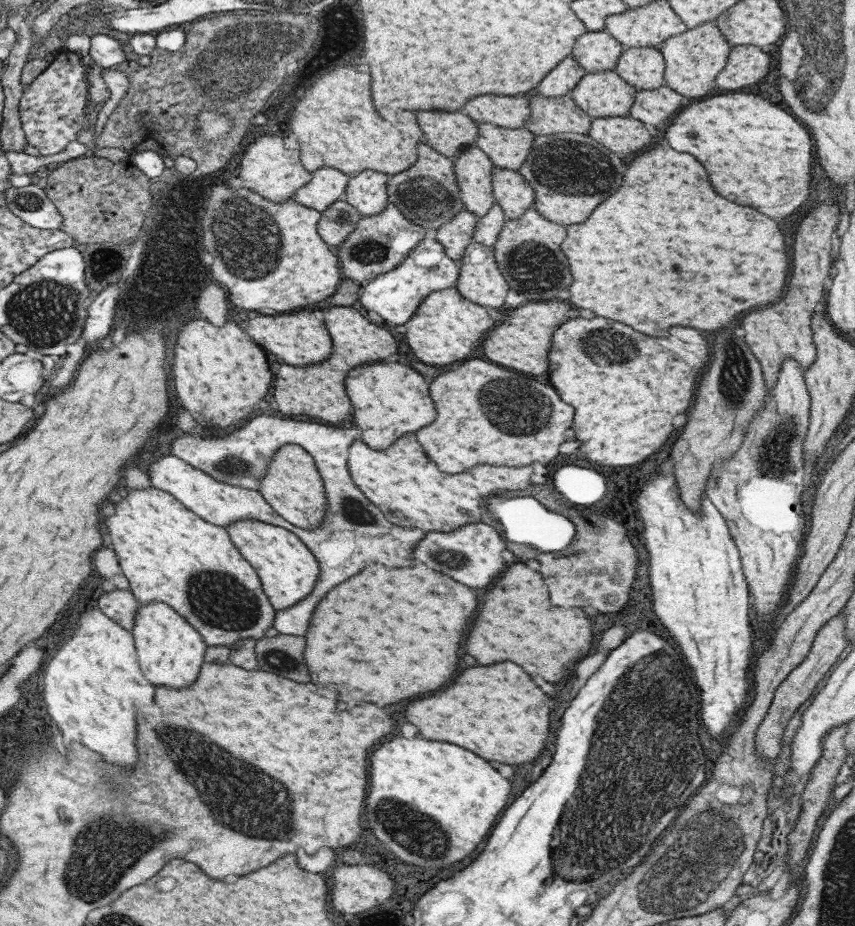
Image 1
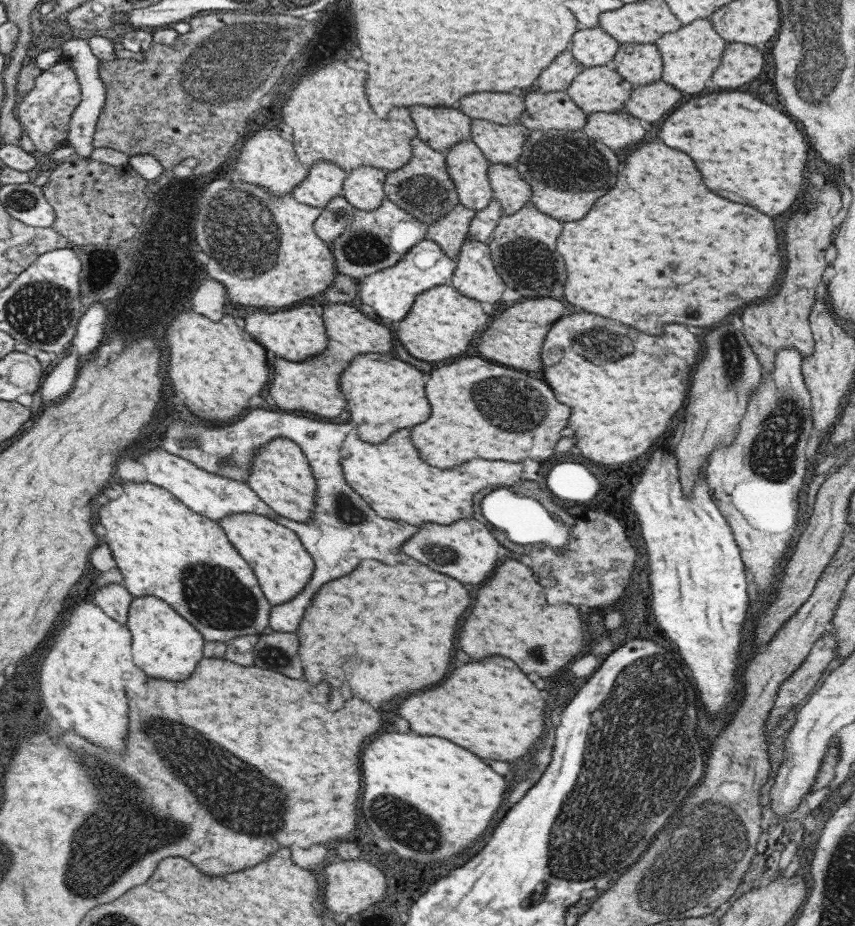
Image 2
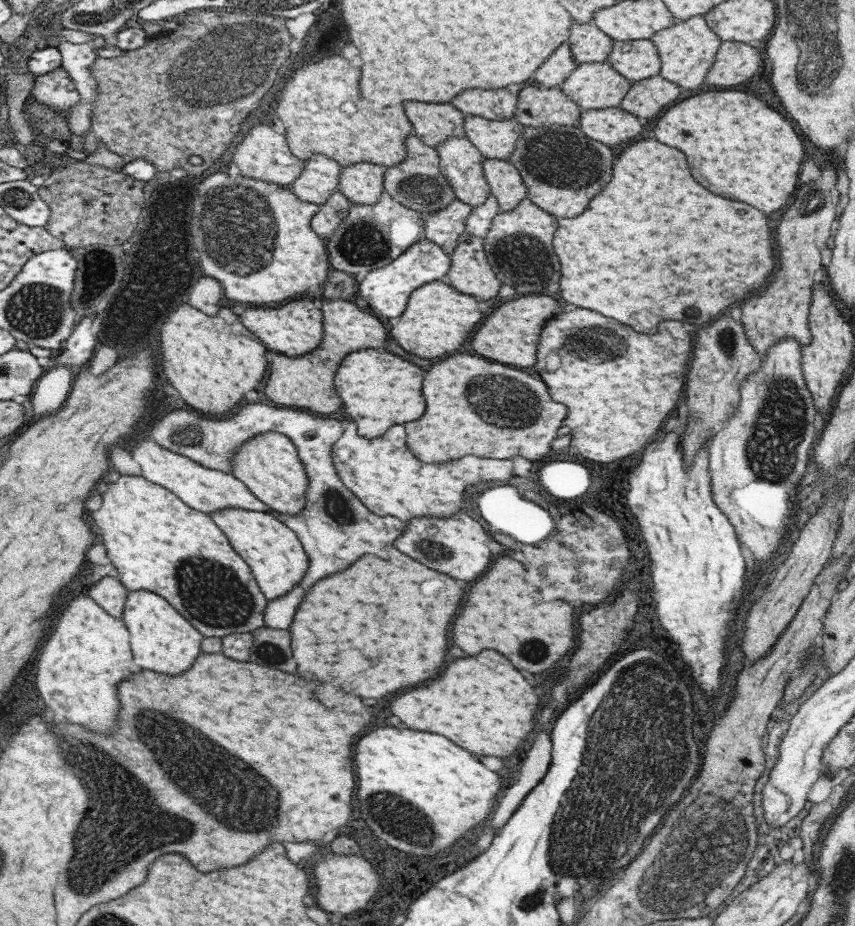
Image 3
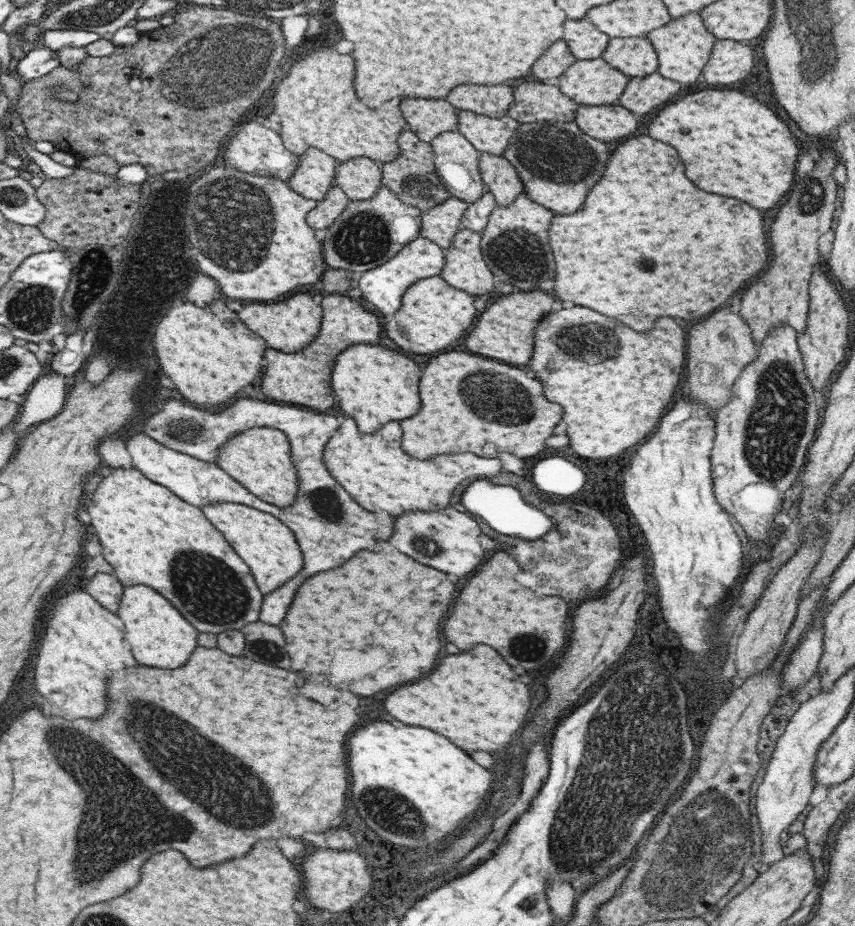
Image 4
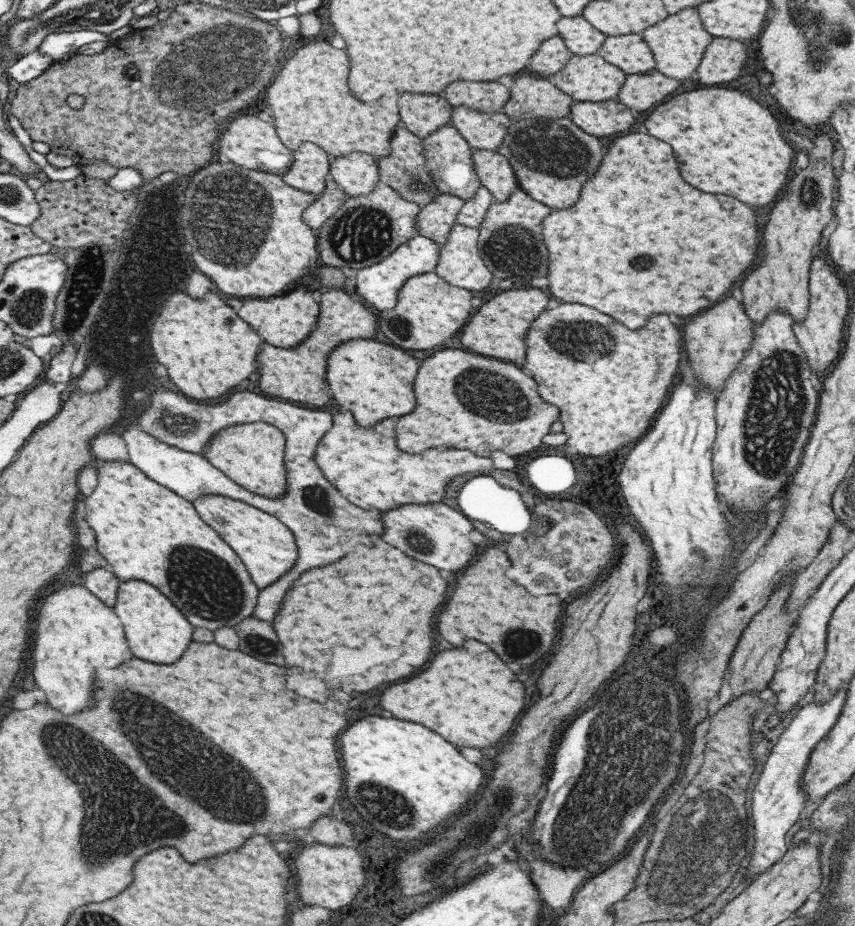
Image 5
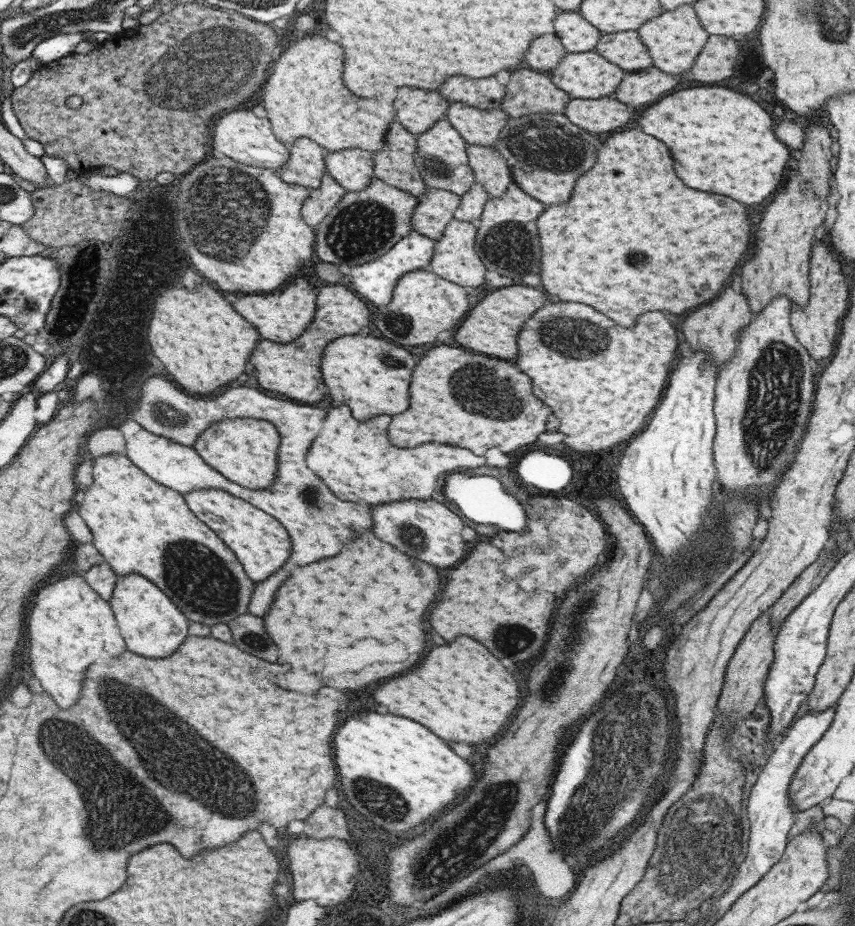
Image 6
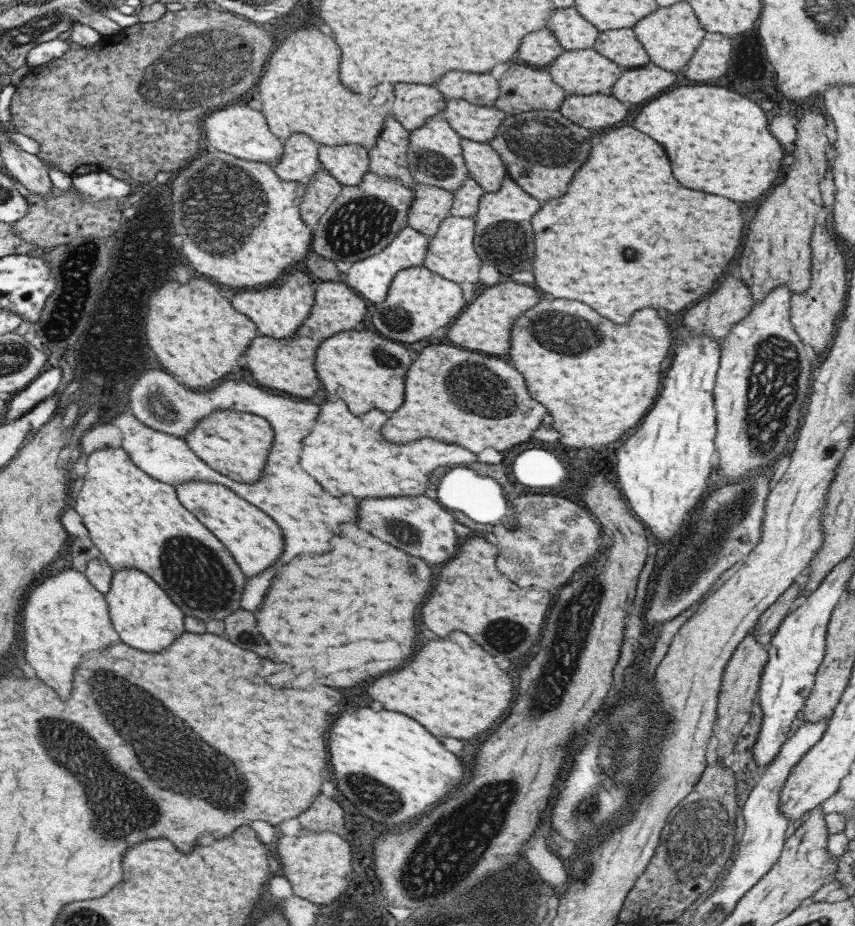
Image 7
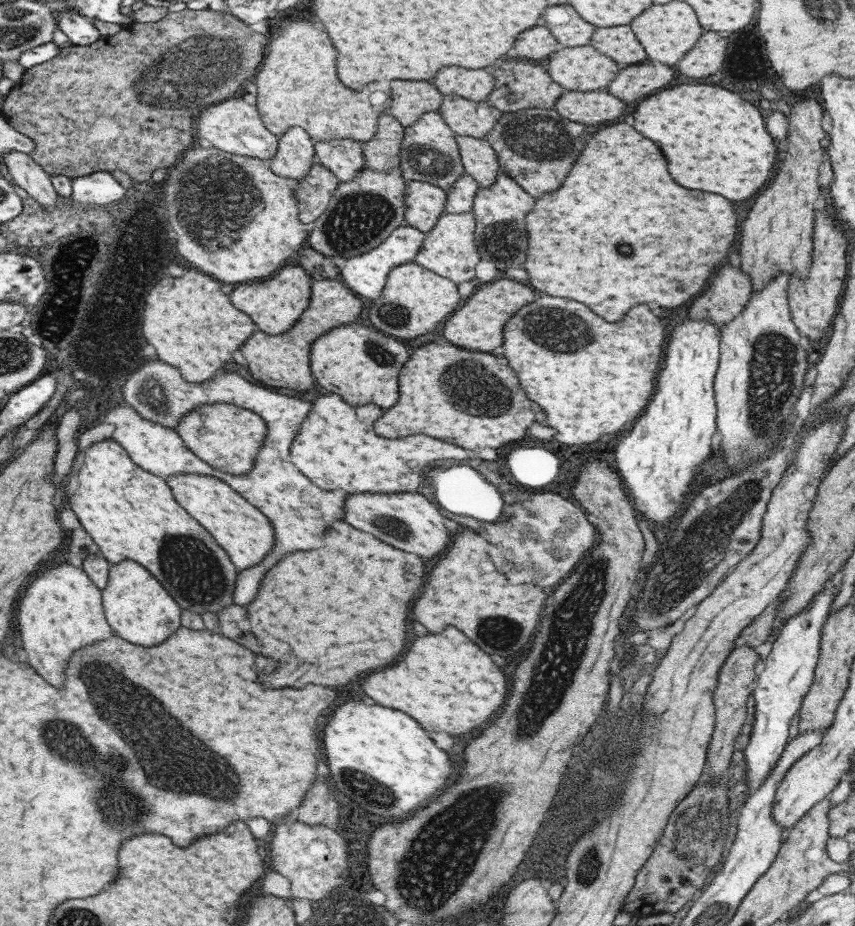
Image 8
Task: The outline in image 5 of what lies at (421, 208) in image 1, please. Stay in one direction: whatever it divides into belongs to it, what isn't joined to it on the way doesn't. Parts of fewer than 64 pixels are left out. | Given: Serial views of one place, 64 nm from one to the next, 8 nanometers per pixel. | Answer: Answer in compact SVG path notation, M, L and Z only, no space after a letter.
M398 124L390 138L390 151L387 156L375 159L378 168L378 180L396 190L405 200L417 203L420 207L439 193L437 187L428 178L424 169L425 149L421 139L411 134L405 127Z

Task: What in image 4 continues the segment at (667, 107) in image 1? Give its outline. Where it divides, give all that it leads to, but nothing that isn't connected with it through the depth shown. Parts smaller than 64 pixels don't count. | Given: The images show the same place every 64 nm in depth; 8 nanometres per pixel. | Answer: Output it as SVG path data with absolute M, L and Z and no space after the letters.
M657 71L644 77L628 77L617 104L640 118L647 112L659 110L682 87L678 82L663 78Z

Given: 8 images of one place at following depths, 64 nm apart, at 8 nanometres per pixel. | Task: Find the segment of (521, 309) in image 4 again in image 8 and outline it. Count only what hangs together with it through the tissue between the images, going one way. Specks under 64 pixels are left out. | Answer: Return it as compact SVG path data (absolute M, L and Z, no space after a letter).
M498 276L490 283L476 283L473 294L464 299L441 325L440 329L443 338L446 338L452 345L469 350L481 350L491 352L493 348L501 346L501 326L505 320L515 314L523 304L533 300L533 292L517 282L507 280L505 276Z

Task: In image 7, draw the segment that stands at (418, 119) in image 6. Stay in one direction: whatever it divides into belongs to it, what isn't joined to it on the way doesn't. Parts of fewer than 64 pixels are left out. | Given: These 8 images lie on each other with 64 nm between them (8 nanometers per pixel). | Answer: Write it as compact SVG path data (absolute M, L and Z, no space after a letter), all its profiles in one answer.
M393 84L395 99L393 100L391 116L407 131L412 131L421 126L429 117L441 113L446 99L436 89L435 85L420 84Z

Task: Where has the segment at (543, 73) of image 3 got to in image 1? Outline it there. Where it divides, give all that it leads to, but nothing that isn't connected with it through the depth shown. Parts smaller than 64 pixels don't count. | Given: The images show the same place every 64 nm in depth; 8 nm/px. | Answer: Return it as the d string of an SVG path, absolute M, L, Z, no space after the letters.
M569 54L536 84L534 93L546 97L567 95L584 73Z

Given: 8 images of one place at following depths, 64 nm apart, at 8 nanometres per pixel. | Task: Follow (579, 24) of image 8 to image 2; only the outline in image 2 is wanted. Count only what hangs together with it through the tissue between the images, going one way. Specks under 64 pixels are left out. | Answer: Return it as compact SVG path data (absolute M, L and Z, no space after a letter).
M598 26L579 27L572 34L569 44L572 57L584 68L611 65L617 47L618 42Z

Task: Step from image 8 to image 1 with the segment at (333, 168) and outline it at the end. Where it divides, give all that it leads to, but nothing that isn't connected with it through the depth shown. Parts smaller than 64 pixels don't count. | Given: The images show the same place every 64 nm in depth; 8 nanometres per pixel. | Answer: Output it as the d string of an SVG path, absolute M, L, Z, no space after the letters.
M363 169L349 176L343 200L359 214L371 216L381 212L388 203L386 182L389 176L374 170Z

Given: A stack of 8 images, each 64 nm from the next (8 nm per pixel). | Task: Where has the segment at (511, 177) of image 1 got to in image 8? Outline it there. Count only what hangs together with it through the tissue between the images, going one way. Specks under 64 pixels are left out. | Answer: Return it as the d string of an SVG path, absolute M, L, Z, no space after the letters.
M454 136L463 174L469 175L479 187L488 187L495 182L501 172L497 162L497 155L484 138L468 136Z

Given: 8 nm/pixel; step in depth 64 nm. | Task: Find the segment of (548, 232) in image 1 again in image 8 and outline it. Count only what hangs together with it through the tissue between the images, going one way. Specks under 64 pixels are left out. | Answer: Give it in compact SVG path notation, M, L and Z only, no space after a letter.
M499 172L495 182L488 187L478 187L473 195L470 212L474 217L474 238L476 249L482 259L493 262L495 268L521 268L527 238L525 238L525 213L533 206L534 198L529 196L511 177Z

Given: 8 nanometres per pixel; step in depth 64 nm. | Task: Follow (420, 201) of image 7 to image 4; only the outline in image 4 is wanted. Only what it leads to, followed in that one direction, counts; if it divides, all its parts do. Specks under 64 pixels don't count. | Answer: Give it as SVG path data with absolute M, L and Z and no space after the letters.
M449 197L422 211L419 234L434 242L442 249L447 249L457 229L461 228L460 218L468 203L455 197Z

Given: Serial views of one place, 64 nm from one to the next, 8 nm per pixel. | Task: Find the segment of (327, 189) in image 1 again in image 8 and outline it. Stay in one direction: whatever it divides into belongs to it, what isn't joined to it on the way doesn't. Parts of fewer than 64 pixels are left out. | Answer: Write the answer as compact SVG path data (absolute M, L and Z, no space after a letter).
M288 128L277 139L276 153L266 161L269 170L295 180L304 177L315 162L313 143L302 128Z

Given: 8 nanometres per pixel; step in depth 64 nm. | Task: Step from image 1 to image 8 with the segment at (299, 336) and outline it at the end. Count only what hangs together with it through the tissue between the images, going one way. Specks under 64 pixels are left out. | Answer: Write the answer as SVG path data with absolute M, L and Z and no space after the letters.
M283 266L263 281L241 283L229 292L228 300L245 313L259 331L270 335L283 333L297 322L311 296L311 279L299 266Z

